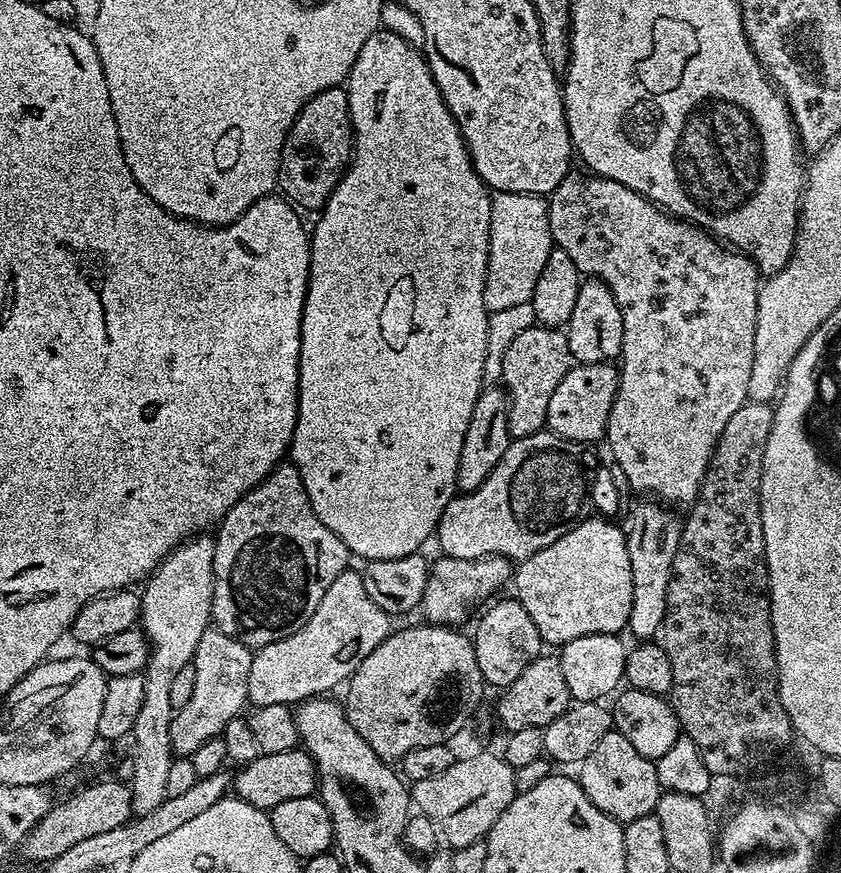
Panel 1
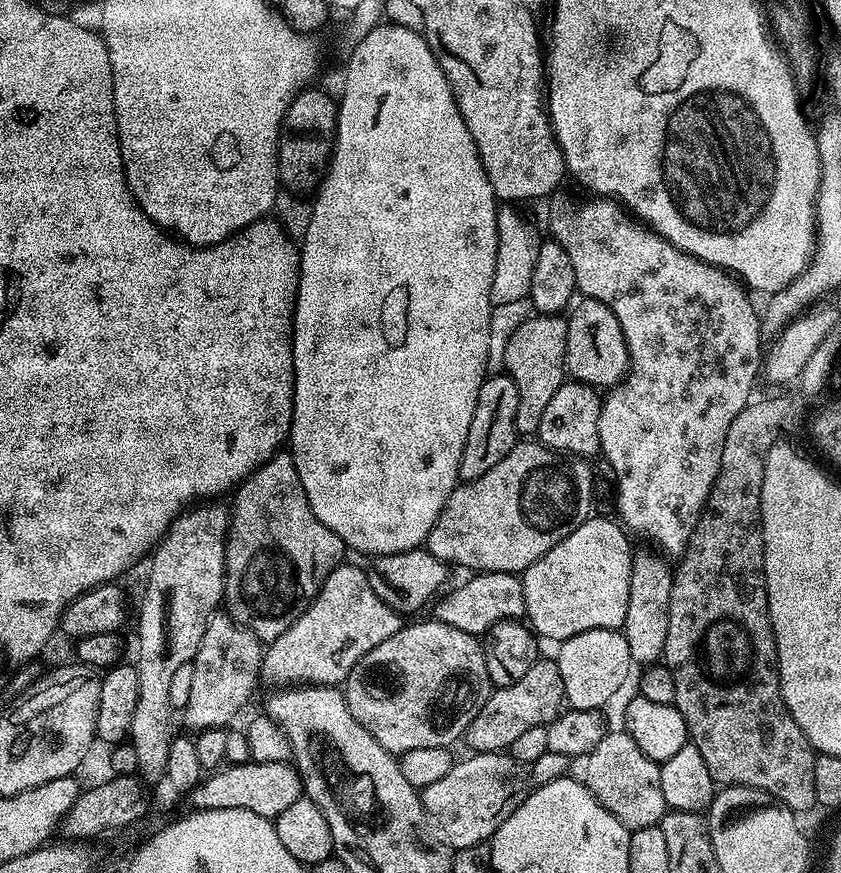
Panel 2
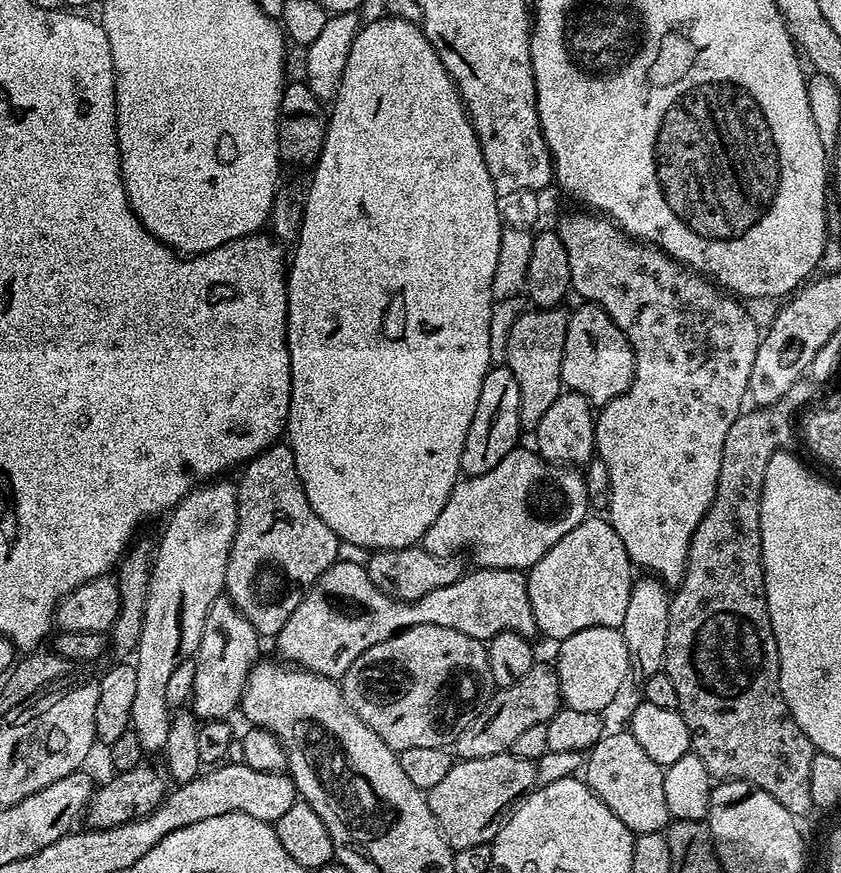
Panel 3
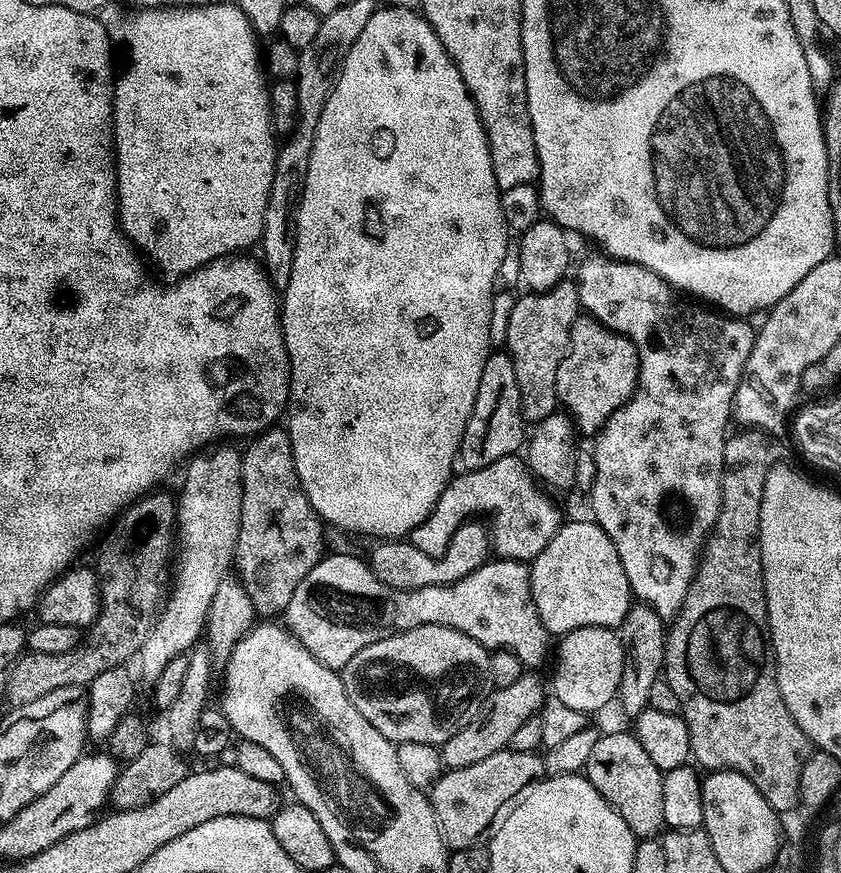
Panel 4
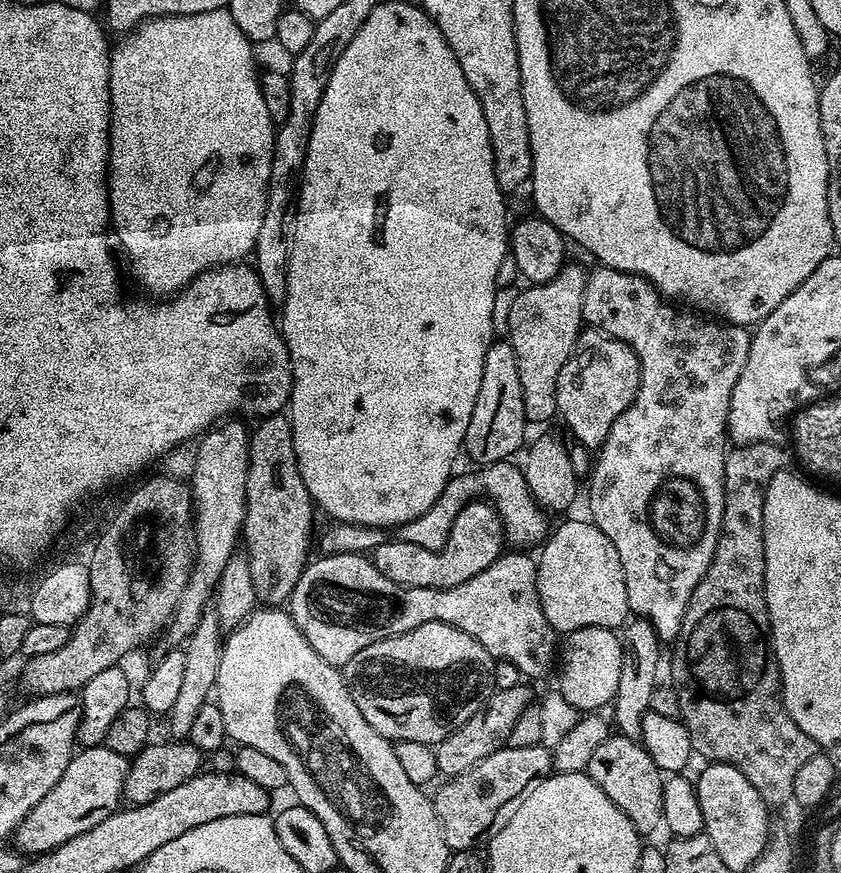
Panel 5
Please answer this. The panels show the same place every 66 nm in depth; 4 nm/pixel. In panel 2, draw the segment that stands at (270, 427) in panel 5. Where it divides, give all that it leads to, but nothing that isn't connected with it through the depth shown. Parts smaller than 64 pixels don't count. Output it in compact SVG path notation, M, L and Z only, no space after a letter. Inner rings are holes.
M281 450L277 452L259 470L251 472L235 489L232 498L232 504L230 503L230 519L228 522L228 540L224 543L224 598L222 604L226 609L226 615L233 622L241 624L246 630L250 630L260 641L271 642L274 638L286 634L286 630L290 630L290 626L294 621L309 608L312 604L312 599L316 596L316 589L322 586L322 582L326 582L326 578L345 559L344 552L346 553L346 545L340 541L338 534L334 534L334 530L327 528L317 518L314 510L310 510L310 502L306 498L306 490L302 490L302 478L298 478L298 470L287 451Z

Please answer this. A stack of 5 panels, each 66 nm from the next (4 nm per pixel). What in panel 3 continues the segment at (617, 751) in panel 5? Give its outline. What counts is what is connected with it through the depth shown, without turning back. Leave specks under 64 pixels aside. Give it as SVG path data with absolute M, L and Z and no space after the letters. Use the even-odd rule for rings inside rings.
M609 731L586 753L582 779L588 788L634 834L664 832L670 823L664 789L664 768L648 757L631 732Z

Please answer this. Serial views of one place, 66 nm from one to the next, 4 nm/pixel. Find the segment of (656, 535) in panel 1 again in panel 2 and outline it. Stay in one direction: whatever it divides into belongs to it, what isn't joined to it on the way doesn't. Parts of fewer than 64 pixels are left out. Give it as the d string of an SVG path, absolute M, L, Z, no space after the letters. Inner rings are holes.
M637 551L632 557L630 602L626 602L626 618L622 633L629 643L629 652L633 661L637 665L640 663L640 666L651 666L657 663L664 655L666 642L673 569L663 560L665 557L659 551L656 552Z

